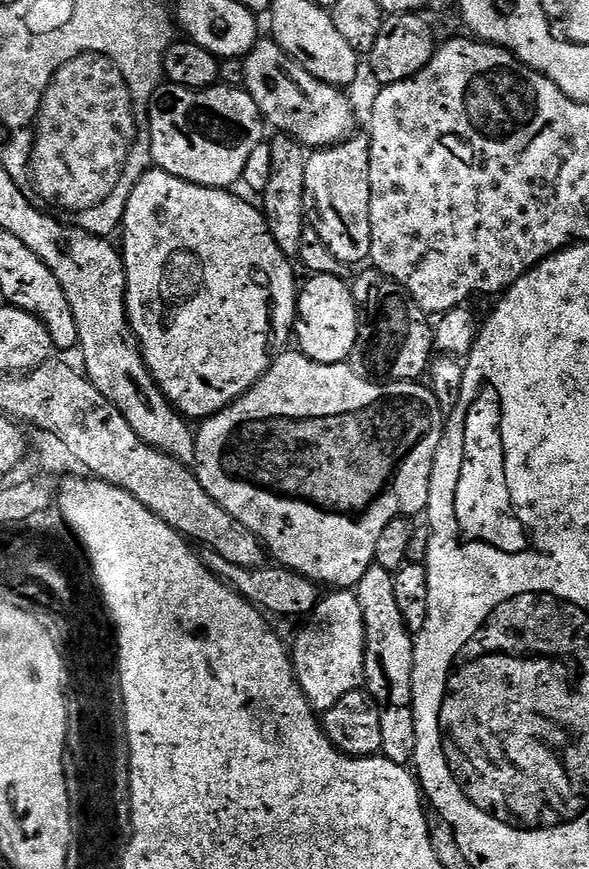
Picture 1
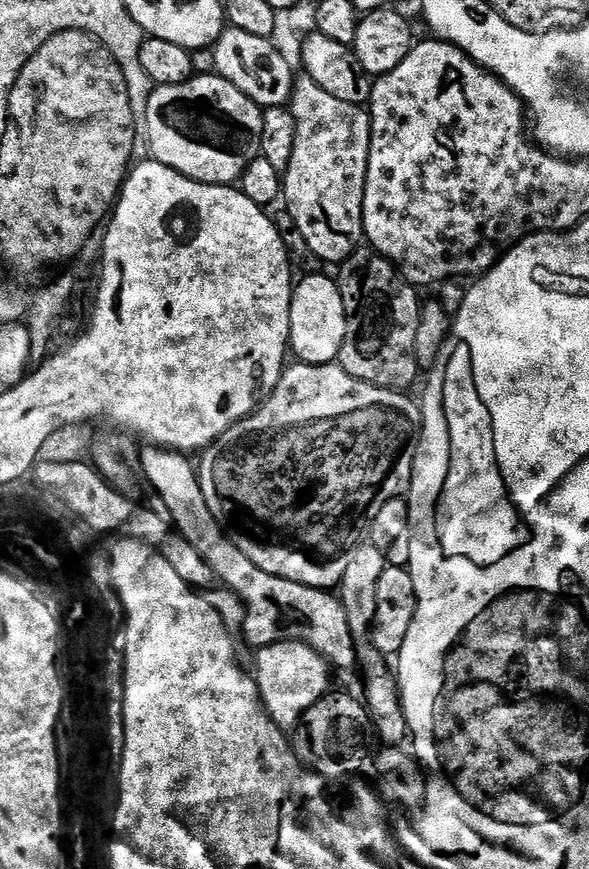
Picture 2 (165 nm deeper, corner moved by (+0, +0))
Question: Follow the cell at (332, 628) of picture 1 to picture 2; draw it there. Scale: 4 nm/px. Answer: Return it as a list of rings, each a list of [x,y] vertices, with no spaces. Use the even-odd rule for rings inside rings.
[[[283,640],[259,649],[255,653],[256,672],[254,681],[260,692],[260,701],[264,704],[268,716],[279,728],[295,729],[302,714],[314,706],[329,691],[328,672],[330,665],[313,648],[297,640]]]

